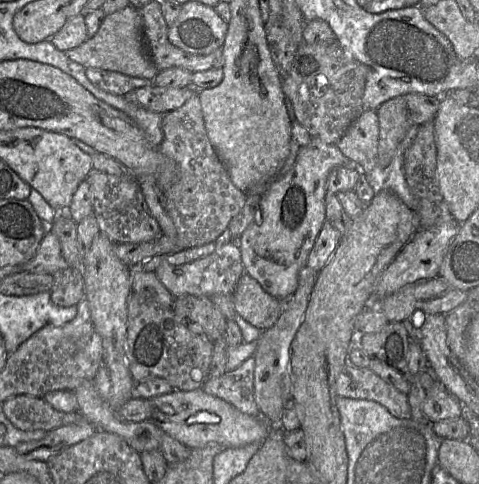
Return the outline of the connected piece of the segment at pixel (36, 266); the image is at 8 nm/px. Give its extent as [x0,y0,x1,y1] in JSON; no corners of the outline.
[21,228,67,274]

